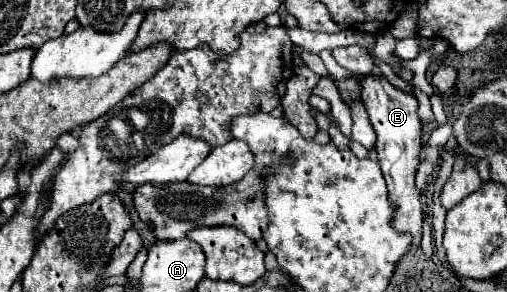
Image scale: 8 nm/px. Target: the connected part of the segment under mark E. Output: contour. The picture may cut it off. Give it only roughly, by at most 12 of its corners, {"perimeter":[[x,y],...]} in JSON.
{"perimeter":[[360,78],[394,228],[422,238],[418,100]]}

